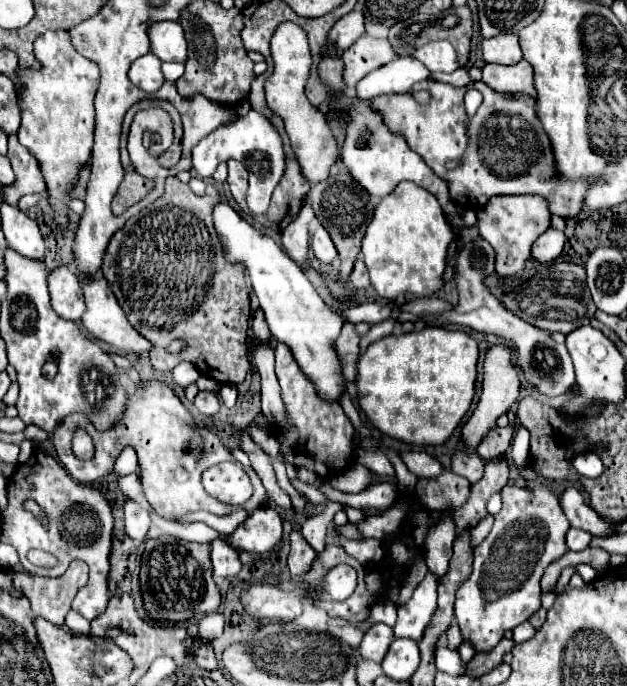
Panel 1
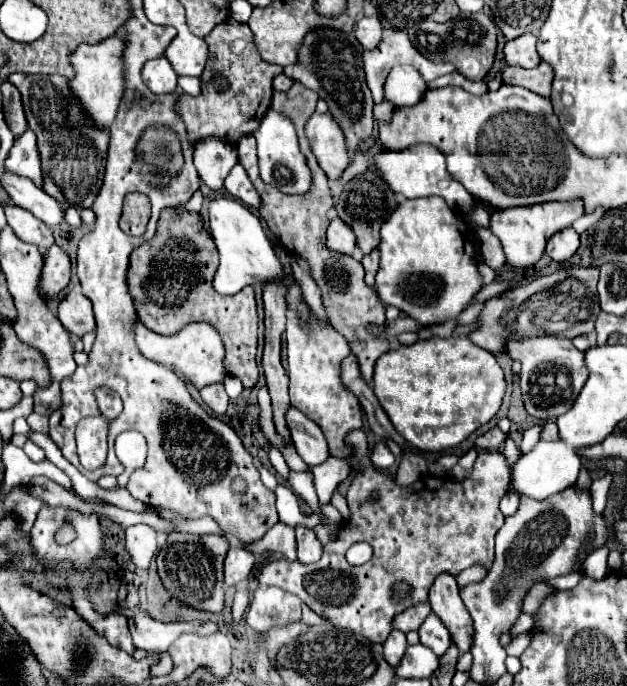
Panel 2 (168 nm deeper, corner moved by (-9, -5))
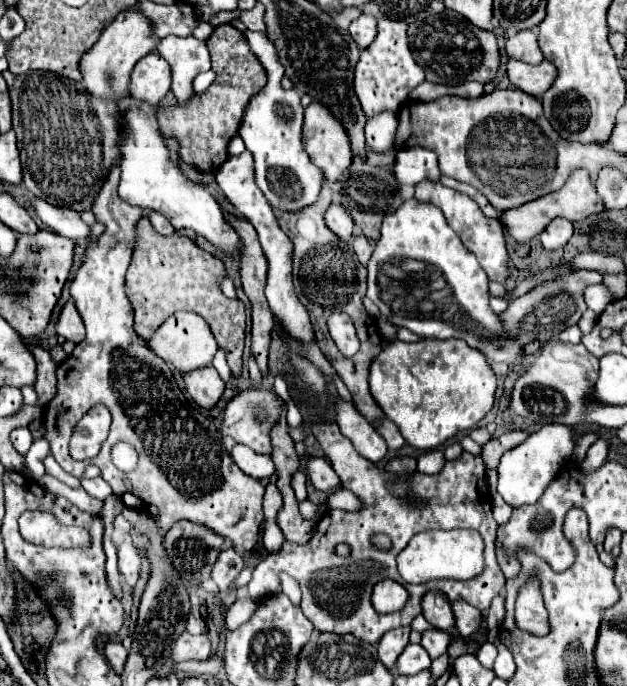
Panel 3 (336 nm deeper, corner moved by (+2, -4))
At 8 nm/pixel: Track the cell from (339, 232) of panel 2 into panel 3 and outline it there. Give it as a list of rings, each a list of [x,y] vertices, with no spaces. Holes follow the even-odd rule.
[[[333,202],[329,206],[329,210],[325,214],[325,222],[345,242],[349,242],[353,238],[353,234],[355,234],[355,222],[353,222],[353,218],[349,218],[347,210],[341,204],[337,204],[337,202]]]

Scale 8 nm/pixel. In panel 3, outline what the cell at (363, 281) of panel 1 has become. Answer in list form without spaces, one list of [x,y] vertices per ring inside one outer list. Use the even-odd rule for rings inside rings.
[[[355,234],[355,238],[353,238],[353,250],[359,256],[359,260],[361,260],[363,266],[367,266],[369,258],[373,254],[373,248],[375,248],[375,242],[373,240],[365,238],[363,234]]]

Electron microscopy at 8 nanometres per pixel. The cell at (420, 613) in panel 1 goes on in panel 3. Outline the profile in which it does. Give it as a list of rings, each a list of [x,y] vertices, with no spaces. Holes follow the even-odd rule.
[[[427,630],[427,632],[423,632],[421,646],[429,652],[431,660],[435,660],[435,658],[439,658],[441,654],[447,652],[451,642],[453,642],[451,634],[443,634],[441,630]]]

